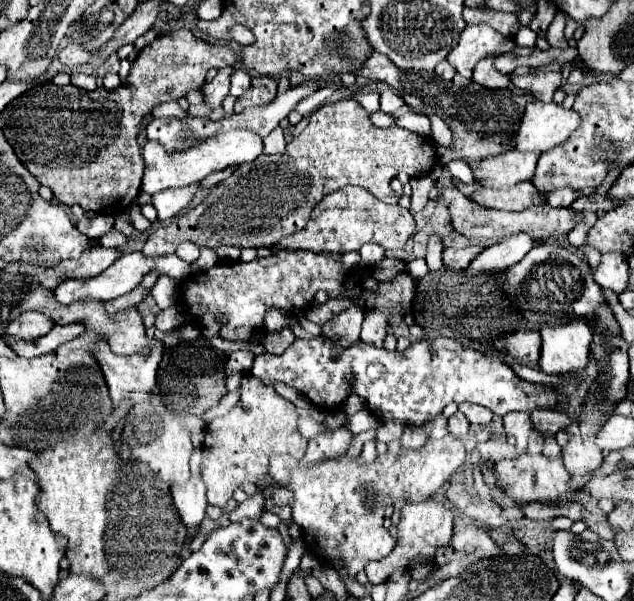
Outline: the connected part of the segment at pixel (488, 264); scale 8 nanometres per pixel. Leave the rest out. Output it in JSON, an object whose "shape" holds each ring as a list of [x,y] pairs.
{"shape":[[[513,235],[501,243],[495,243],[491,247],[487,247],[477,259],[471,261],[471,265],[467,267],[467,273],[493,273],[493,271],[501,271],[507,269],[515,263],[519,263],[529,249],[535,247],[535,239],[531,239],[531,235]]]}

